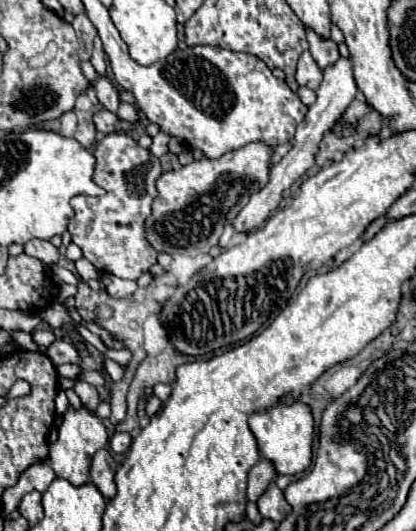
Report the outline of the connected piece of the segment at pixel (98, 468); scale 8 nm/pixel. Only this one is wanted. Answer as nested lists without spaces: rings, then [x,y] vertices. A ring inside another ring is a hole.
[[[98,450],[92,456],[90,462],[90,480],[98,486],[98,490],[106,496],[112,498],[116,494],[116,484],[114,484],[114,474],[116,474],[116,462],[110,456],[108,450]]]

